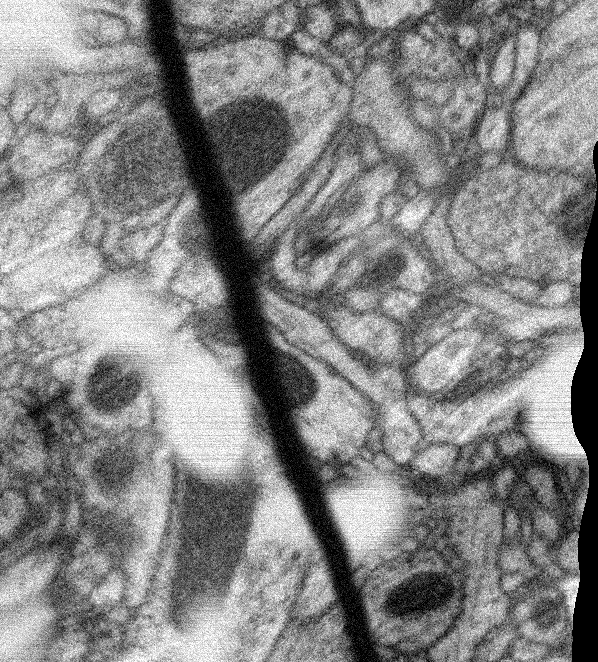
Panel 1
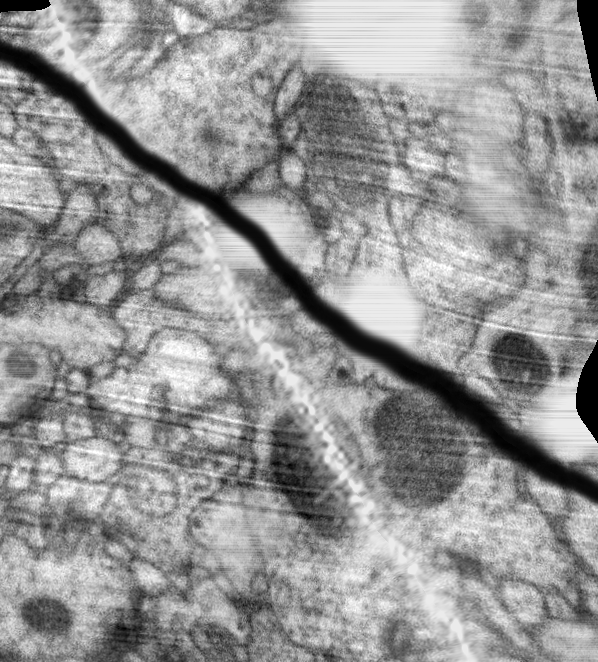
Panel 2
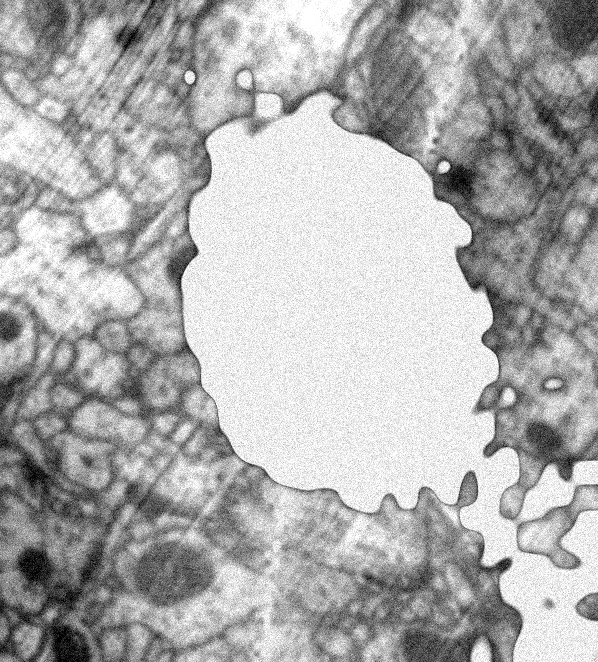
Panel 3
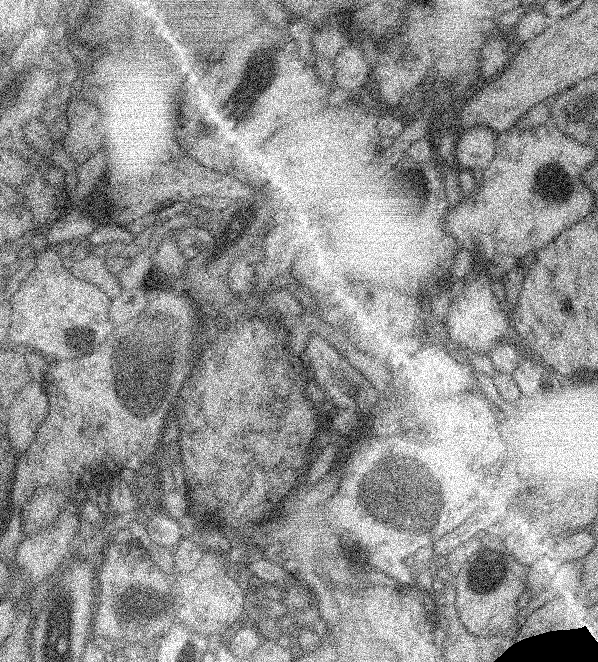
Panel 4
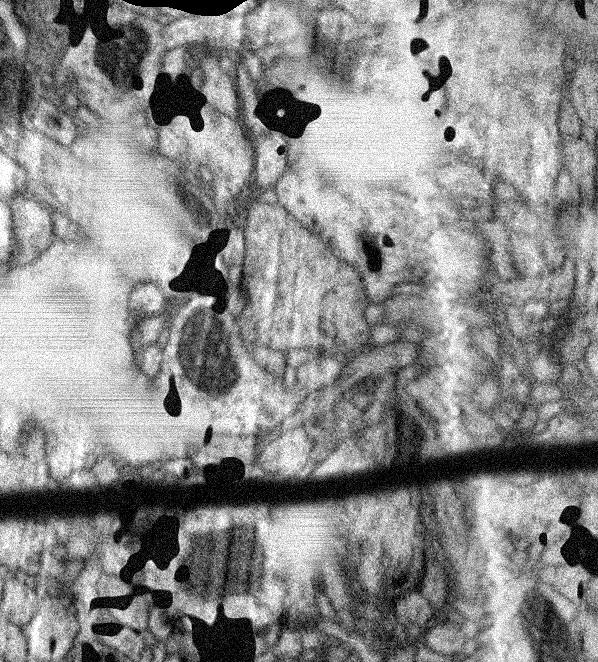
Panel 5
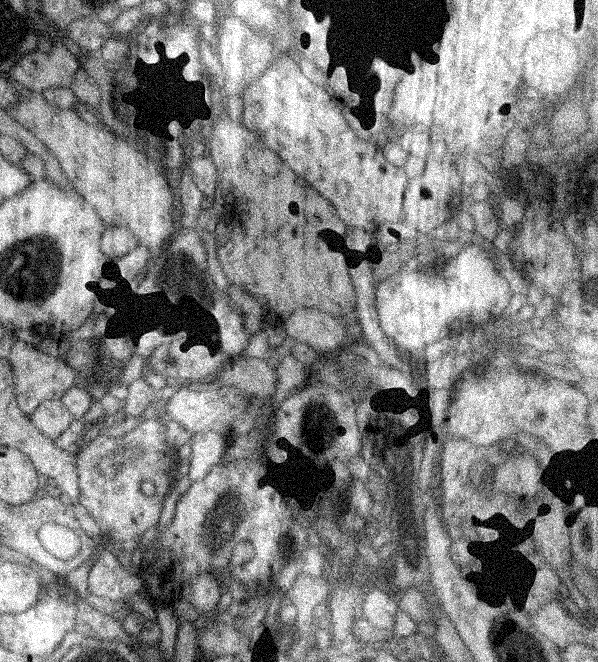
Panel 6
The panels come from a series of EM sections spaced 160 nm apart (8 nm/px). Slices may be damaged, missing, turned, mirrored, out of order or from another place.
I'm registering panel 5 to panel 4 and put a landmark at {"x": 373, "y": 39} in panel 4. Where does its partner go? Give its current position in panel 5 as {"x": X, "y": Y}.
{"x": 256, "y": 153}

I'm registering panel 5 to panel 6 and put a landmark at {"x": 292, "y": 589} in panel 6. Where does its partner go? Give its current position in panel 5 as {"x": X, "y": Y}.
{"x": 335, "y": 622}

